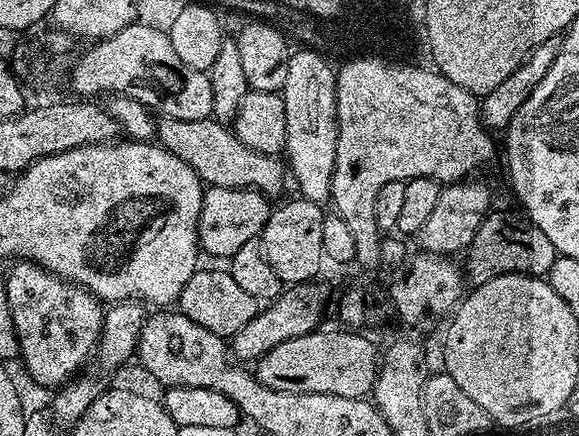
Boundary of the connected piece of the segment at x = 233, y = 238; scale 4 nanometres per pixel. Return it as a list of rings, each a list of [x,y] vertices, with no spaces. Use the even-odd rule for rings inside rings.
[[[211,187],[202,196],[198,241],[201,250],[229,259],[245,242],[257,239],[262,234],[272,210],[271,200],[261,191],[246,187]]]

